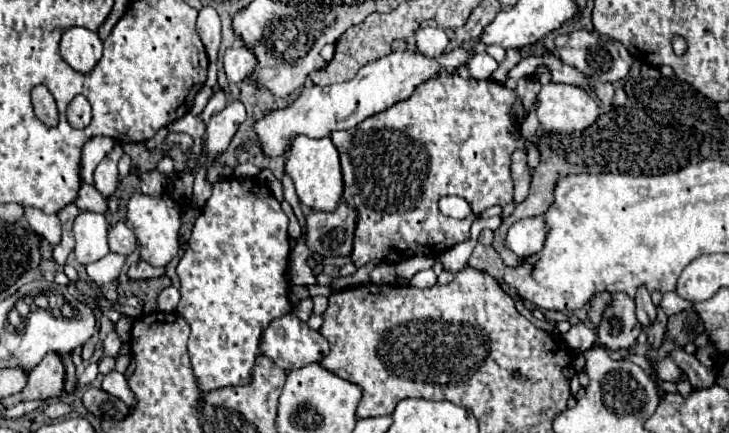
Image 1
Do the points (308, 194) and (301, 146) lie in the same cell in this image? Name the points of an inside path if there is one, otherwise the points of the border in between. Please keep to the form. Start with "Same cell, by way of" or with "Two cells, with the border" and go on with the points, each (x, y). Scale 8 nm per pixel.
Same cell, by way of (304, 170)

